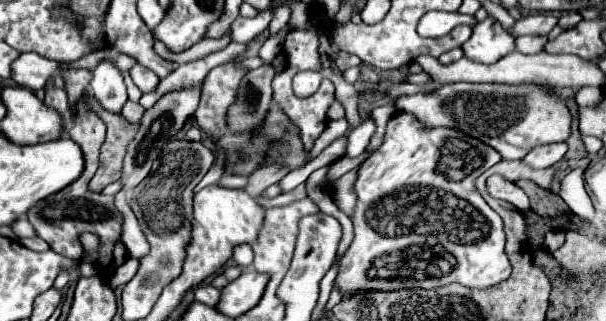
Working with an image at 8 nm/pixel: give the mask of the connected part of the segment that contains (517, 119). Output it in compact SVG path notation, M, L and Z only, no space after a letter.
M457 82L431 92L403 94L395 108L399 112L411 112L423 124L423 128L455 128L469 134L491 148L495 148L503 160L521 160L531 148L541 144L563 142L571 132L571 116L567 106L549 94L545 86L533 84L471 84Z

